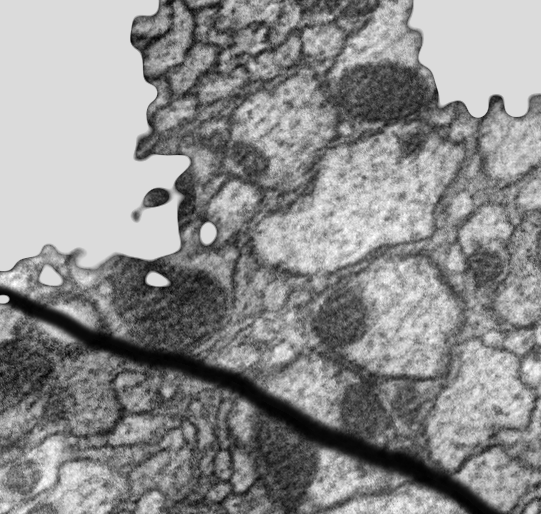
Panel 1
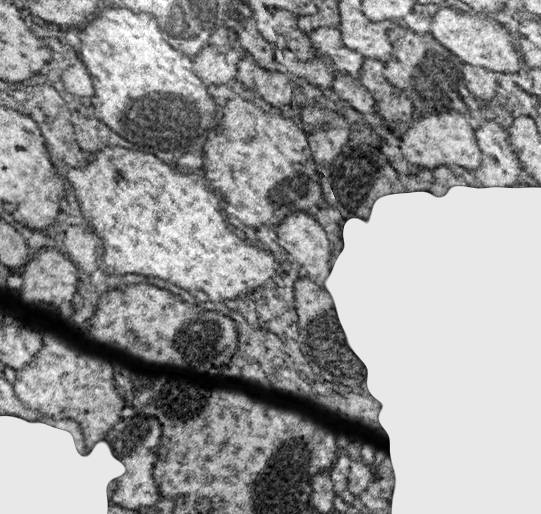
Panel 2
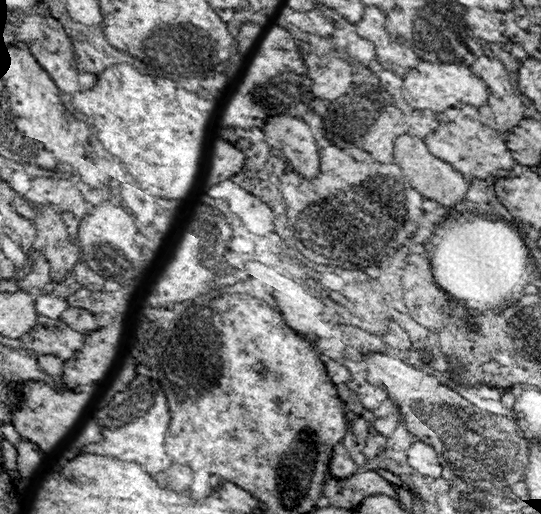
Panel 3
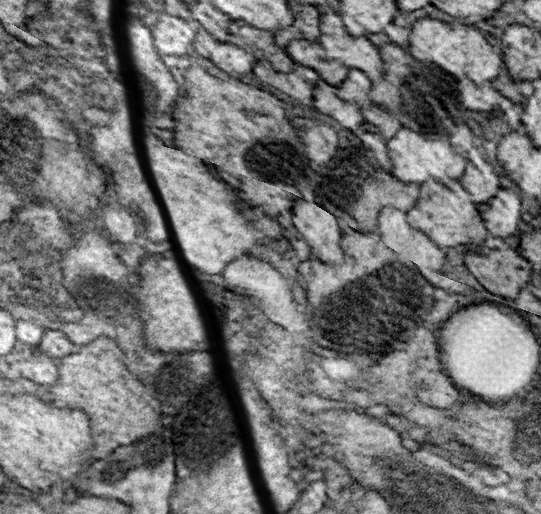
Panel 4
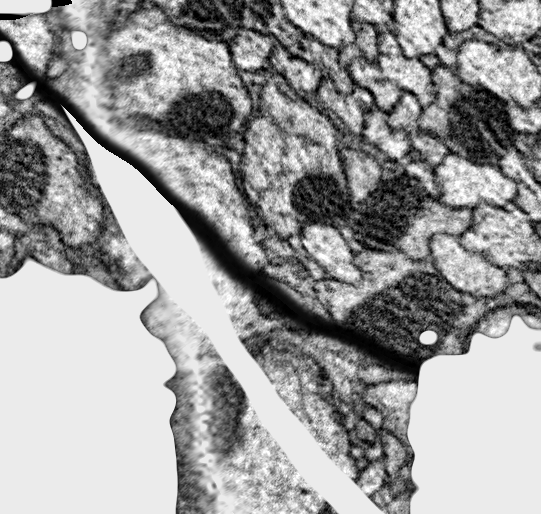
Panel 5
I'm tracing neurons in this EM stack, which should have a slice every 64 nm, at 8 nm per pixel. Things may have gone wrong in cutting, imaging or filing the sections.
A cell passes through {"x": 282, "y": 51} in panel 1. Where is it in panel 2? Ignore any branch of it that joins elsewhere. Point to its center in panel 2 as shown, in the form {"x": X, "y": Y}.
{"x": 280, "y": 90}

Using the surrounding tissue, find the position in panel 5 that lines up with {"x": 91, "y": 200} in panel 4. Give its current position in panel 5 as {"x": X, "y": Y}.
{"x": 90, "y": 221}

